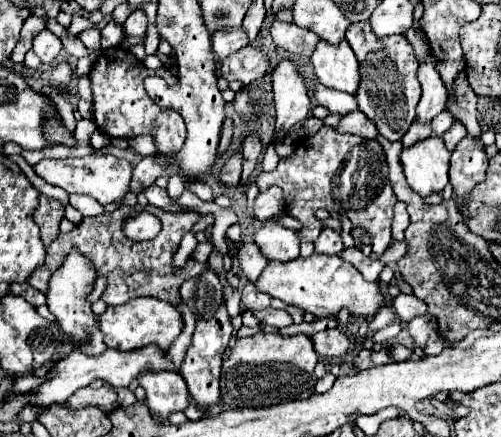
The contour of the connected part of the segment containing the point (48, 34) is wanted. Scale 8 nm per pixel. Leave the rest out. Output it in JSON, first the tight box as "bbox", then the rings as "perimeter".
{"bbox":[32,29,62,63],"perimeter":[[[44,29],[44,31],[40,31],[34,37],[34,47],[32,49],[42,59],[42,63],[52,63],[58,57],[58,53],[60,53],[62,43],[60,43],[60,39],[52,31]]]}

